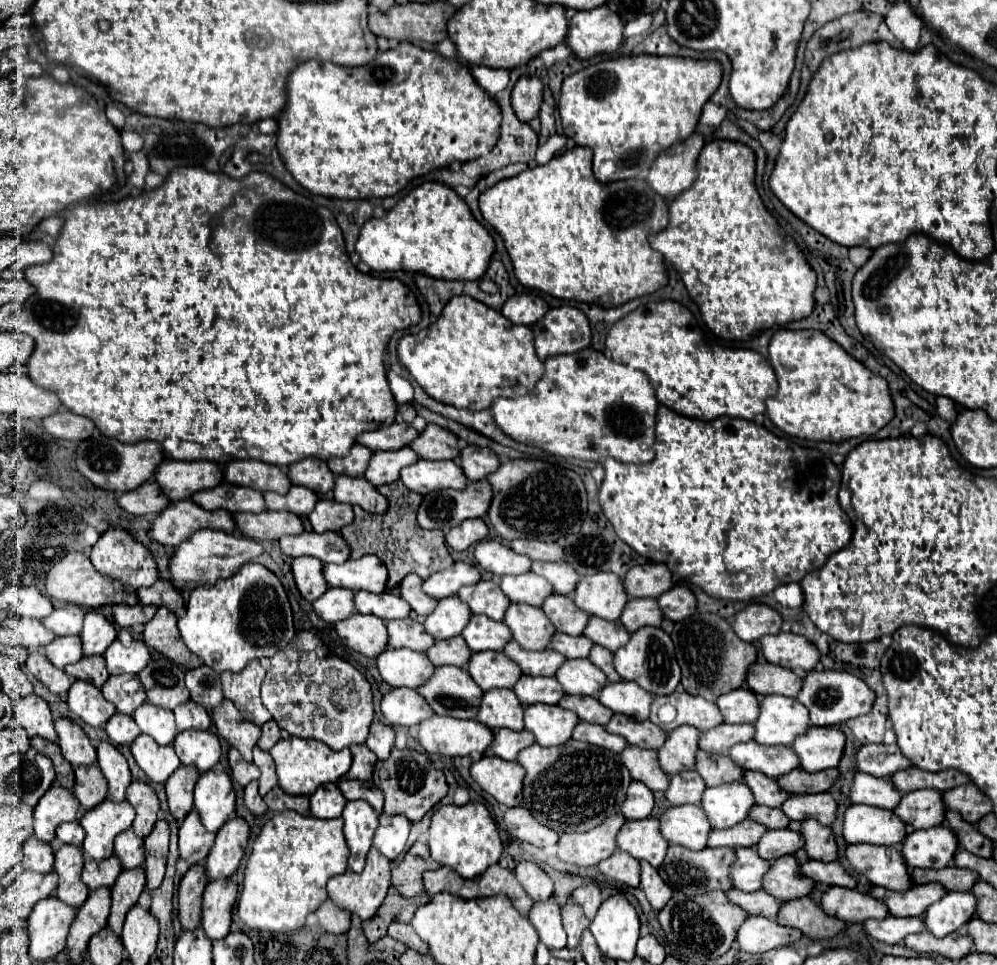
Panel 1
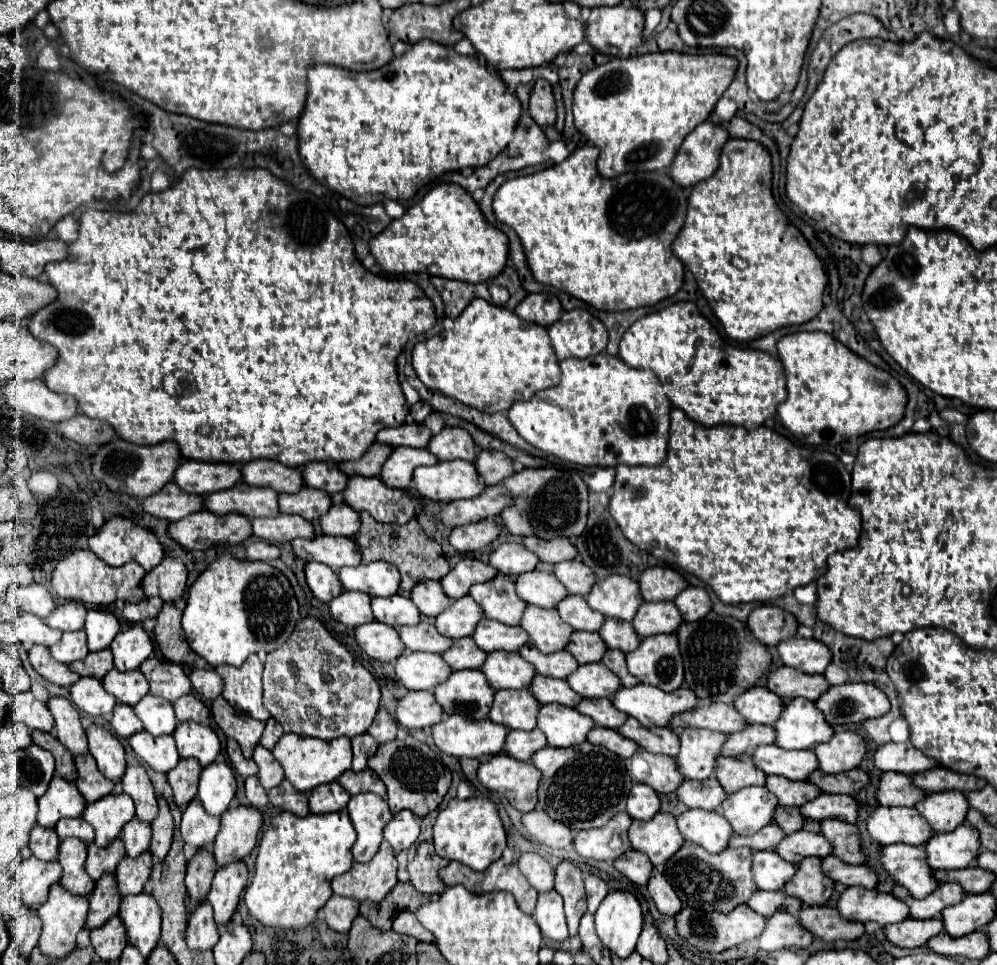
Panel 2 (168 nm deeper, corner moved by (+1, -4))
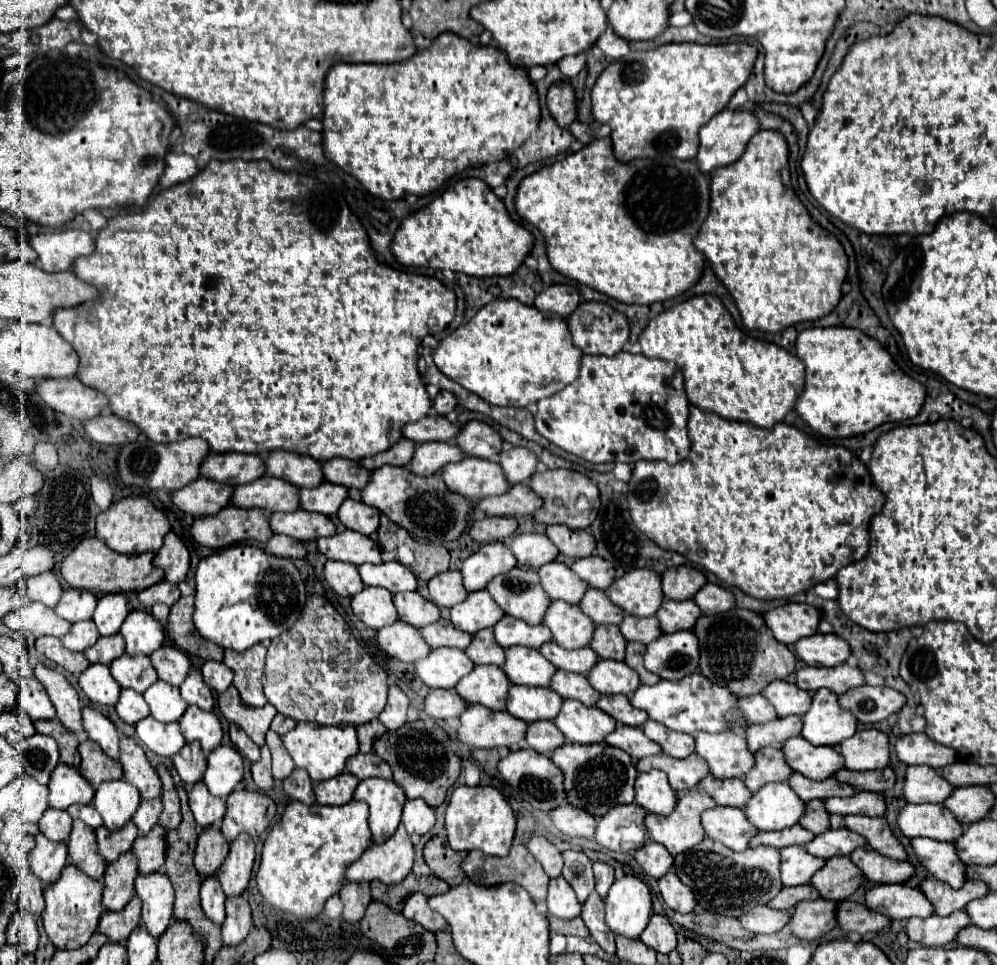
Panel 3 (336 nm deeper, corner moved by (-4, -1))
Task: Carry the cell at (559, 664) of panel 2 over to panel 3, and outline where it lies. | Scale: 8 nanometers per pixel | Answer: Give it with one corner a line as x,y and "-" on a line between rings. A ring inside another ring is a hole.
547,641
539,647
539,653
551,661
557,669
563,669
563,671
571,671
571,673
589,673
591,667
595,665
597,661
597,655
589,649
589,647
581,647
581,649
573,649
573,651
567,651
559,645
555,645
553,641

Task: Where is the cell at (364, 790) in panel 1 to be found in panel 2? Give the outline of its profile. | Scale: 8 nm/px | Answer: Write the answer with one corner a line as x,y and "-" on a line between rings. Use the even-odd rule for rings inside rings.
370,768
362,770
362,772
354,772
348,770
344,772
338,782
348,790
348,794
360,794
360,792
374,792
380,796
386,796
386,786
382,784
382,780
378,780
378,776
374,772
370,772

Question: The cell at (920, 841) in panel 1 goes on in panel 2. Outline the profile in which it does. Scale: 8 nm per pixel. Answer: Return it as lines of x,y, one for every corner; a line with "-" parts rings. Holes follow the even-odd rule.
962,824
952,832
934,834
924,848
928,852
928,864
934,870
966,868
974,864
980,854
978,830
970,828
970,824

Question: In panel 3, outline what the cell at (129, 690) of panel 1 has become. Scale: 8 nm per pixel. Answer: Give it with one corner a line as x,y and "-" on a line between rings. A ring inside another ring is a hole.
119,657
119,661
111,663
111,675
123,689
135,689
137,693
145,693
157,681
157,673
149,661
149,657

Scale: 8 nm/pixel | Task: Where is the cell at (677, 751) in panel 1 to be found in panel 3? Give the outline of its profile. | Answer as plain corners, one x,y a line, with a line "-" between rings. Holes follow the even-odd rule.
699,731
695,735
695,753
707,761
709,773
717,779
721,777
743,779
753,765
751,761
753,753
747,749
747,741
733,731
721,733

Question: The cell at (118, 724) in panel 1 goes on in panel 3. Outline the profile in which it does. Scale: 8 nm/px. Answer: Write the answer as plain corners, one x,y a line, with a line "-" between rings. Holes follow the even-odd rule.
131,689
121,691
121,697
115,709
117,709
119,719
129,725
135,725
149,715
149,705
145,703
145,699
139,693
131,693

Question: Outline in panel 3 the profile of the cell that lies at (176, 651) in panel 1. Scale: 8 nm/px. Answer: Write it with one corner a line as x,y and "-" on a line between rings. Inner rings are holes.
179,597
179,601
171,607
169,621
167,621
167,633
173,641
173,645
189,655
197,655
201,659
223,659
223,649
217,645
211,645
209,641
203,641
193,625
193,597

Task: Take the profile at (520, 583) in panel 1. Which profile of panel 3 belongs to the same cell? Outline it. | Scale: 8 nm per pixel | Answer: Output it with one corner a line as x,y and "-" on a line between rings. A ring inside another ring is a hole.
557,561
539,567
537,575
541,579
543,591
551,599
561,599
565,603
579,603
583,593
587,591
583,581
579,581
579,577
575,577
575,573
571,573
567,565

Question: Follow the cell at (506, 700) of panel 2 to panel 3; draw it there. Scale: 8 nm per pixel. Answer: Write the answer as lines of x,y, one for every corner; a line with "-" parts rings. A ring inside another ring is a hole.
511,685
507,693
507,711
525,723
553,719
561,703
563,699
549,687

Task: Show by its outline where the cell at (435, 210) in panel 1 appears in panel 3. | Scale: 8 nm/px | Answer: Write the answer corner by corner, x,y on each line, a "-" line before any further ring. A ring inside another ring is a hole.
459,179
437,199
403,219
391,241
391,253
403,267
431,267
471,277
511,275
529,255
533,235
517,225
501,199
481,179

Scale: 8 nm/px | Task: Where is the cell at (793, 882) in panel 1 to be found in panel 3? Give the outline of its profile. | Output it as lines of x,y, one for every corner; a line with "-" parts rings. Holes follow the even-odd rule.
831,857
825,865
811,877
811,887
819,891
819,895
827,901
843,901
847,899
861,883
863,875
851,863
849,857

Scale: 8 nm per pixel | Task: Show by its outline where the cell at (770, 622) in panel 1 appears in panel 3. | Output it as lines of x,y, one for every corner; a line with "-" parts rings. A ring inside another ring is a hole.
785,603
769,609
765,615
765,625
773,631
775,639
783,645
793,645
803,637
817,633
821,621
819,611
805,603

